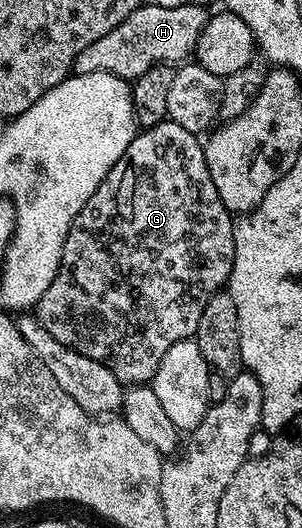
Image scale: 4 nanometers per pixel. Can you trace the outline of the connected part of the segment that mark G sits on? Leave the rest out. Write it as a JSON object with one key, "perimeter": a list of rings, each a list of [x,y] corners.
{"perimeter":[[[170,120],[158,122],[155,126],[149,126],[140,129],[136,133],[134,140],[129,144],[129,148],[125,148],[125,156],[121,156],[121,160],[117,160],[117,164],[113,164],[113,168],[109,172],[109,176],[105,176],[105,180],[101,180],[101,184],[97,188],[97,192],[93,192],[93,196],[89,196],[89,200],[85,204],[85,208],[81,208],[81,212],[77,212],[77,216],[73,220],[73,224],[67,233],[67,239],[63,245],[63,251],[59,257],[59,274],[53,280],[53,284],[49,284],[49,288],[45,288],[45,296],[41,296],[39,305],[34,307],[33,313],[39,319],[39,323],[45,328],[45,332],[49,332],[49,336],[53,336],[53,340],[61,340],[61,344],[65,344],[69,348],[73,348],[77,352],[81,352],[85,356],[89,356],[98,362],[106,361],[107,366],[113,372],[113,376],[117,376],[120,382],[124,384],[147,384],[154,378],[157,368],[161,364],[161,356],[165,356],[165,352],[169,352],[169,348],[174,342],[186,342],[194,339],[197,332],[197,324],[201,324],[201,312],[205,308],[208,300],[214,294],[220,293],[226,287],[228,278],[231,277],[231,269],[233,268],[233,256],[235,255],[235,222],[231,211],[225,208],[225,204],[217,196],[217,188],[213,188],[213,180],[209,176],[209,168],[205,164],[205,156],[203,155],[203,142],[194,134],[190,134],[185,128],[181,128],[181,124]]]}

